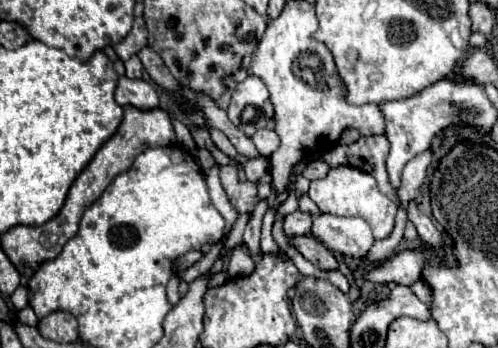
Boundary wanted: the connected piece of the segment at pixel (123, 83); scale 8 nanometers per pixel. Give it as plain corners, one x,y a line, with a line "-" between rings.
122,76
118,80
118,88
116,88
116,102
120,106
126,106
126,104
132,104
136,108
156,108
158,106
158,94
156,94
156,88
138,78
138,80
132,80
132,78
126,78

